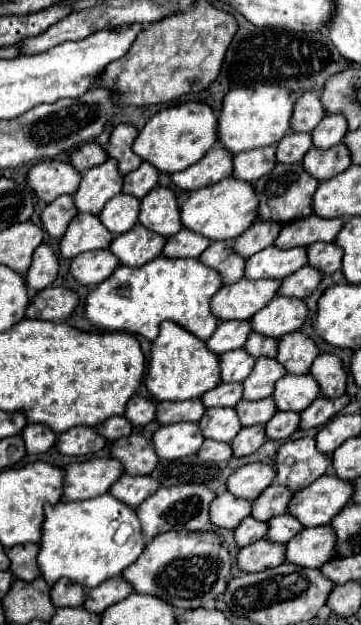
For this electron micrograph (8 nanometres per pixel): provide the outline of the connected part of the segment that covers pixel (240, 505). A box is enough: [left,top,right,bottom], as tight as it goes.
[210,492,252,530]

